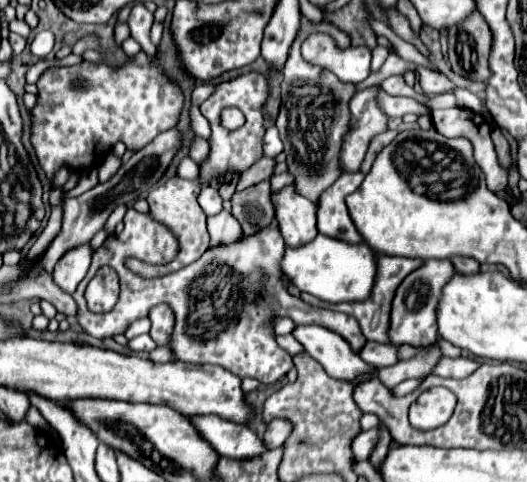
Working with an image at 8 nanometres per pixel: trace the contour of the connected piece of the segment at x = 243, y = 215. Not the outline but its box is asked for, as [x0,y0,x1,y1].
[232,181,274,235]

